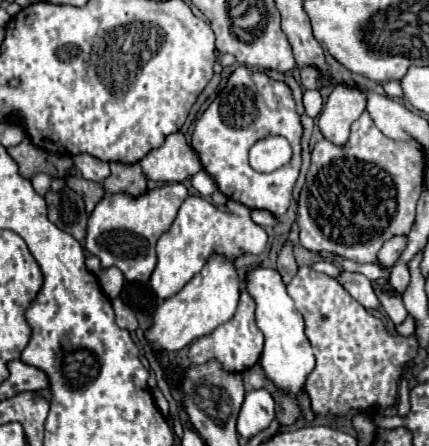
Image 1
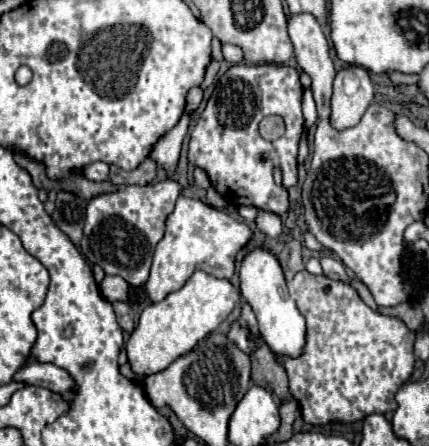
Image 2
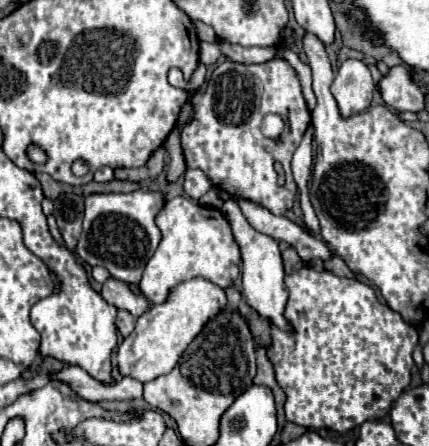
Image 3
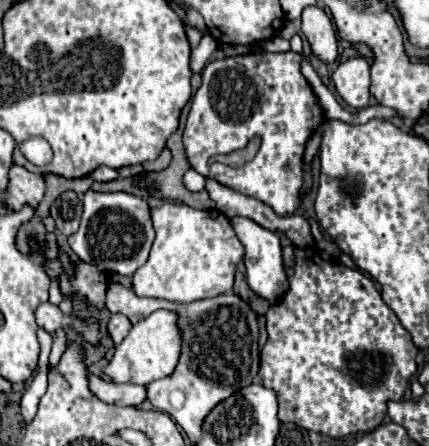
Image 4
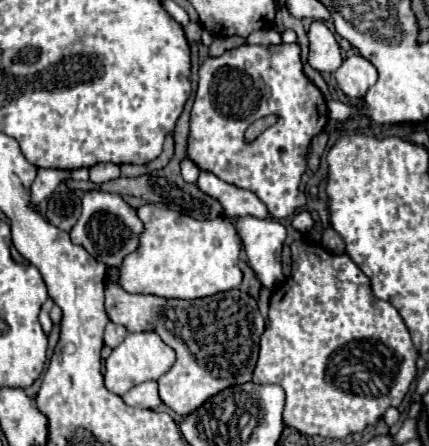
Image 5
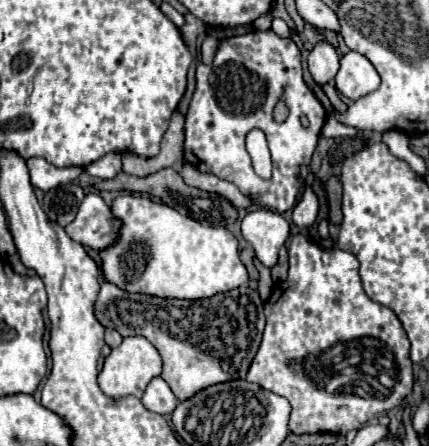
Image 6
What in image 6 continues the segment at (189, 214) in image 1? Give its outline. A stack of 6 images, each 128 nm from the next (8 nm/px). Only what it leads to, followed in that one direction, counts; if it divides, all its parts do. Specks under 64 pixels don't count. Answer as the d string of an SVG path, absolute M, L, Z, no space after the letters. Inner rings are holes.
M123 192L118 198L114 198L110 208L122 222L122 228L120 236L116 236L116 244L100 252L100 270L104 274L104 280L116 284L118 288L126 292L152 294L158 298L200 300L248 284L248 270L238 258L238 242L226 228L206 228L190 216L184 216L174 208L168 208L164 202L152 200L146 194Z

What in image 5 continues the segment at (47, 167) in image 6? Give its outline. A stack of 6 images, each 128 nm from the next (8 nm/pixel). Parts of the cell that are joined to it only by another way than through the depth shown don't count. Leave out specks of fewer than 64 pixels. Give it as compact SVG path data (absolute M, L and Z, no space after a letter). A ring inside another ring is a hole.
M40 168L38 176L32 184L32 204L40 204L44 198L48 198L58 184L64 180L88 180L88 170L86 168L76 168L76 170L58 170L58 168Z

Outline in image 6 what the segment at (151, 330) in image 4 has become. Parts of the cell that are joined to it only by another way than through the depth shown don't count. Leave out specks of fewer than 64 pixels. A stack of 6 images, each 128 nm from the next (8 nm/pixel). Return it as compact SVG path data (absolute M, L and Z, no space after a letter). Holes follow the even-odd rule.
M130 336L124 338L124 342L106 356L104 366L98 374L98 384L104 390L104 394L108 394L114 400L120 400L130 394L140 398L144 394L144 388L150 384L150 380L160 376L160 372L162 372L162 360L158 350L144 336Z

